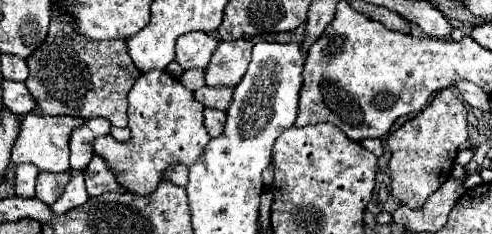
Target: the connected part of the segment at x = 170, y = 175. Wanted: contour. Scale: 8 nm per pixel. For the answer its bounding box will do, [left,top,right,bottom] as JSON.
[165,166,187,186]

